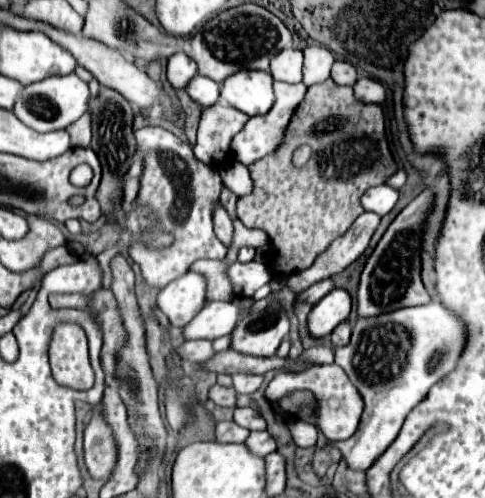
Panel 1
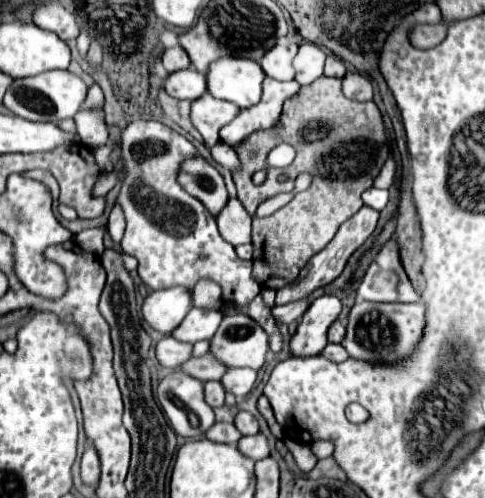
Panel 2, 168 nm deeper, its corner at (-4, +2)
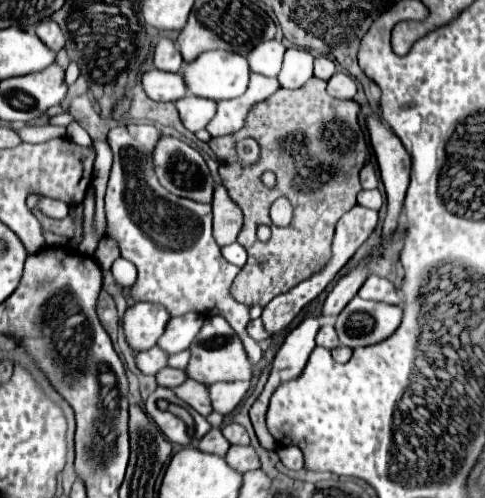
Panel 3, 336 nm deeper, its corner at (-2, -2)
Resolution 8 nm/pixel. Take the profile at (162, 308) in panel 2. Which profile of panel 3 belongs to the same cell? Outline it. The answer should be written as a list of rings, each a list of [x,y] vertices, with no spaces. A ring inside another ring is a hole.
[[[135,303],[121,319],[123,335],[133,351],[147,351],[155,347],[157,339],[163,335],[169,313],[165,307],[155,303]]]

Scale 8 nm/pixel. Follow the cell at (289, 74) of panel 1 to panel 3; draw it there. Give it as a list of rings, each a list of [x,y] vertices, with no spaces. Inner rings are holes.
[[[271,39],[271,41],[263,41],[259,43],[255,49],[251,49],[251,53],[247,53],[247,61],[249,61],[249,69],[261,75],[269,75],[275,77],[281,69],[281,61],[283,61],[283,53],[285,53],[285,45]]]

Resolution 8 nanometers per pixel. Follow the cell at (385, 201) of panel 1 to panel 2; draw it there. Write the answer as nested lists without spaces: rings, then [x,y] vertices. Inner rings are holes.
[[[371,187],[363,193],[363,203],[367,207],[373,207],[377,211],[383,211],[385,205],[389,201],[389,191],[387,189],[377,189],[377,187]]]

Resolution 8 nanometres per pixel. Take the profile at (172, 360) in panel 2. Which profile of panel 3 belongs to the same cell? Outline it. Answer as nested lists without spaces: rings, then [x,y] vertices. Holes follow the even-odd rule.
[[[153,347],[143,353],[137,353],[135,363],[143,375],[155,375],[159,369],[163,369],[167,365],[167,357],[169,355],[165,351],[161,351],[159,347]]]

